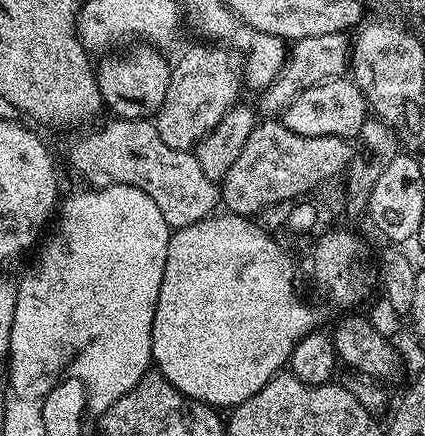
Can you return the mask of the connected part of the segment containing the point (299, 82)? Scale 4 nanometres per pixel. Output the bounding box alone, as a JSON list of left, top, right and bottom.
[258,32,351,117]

